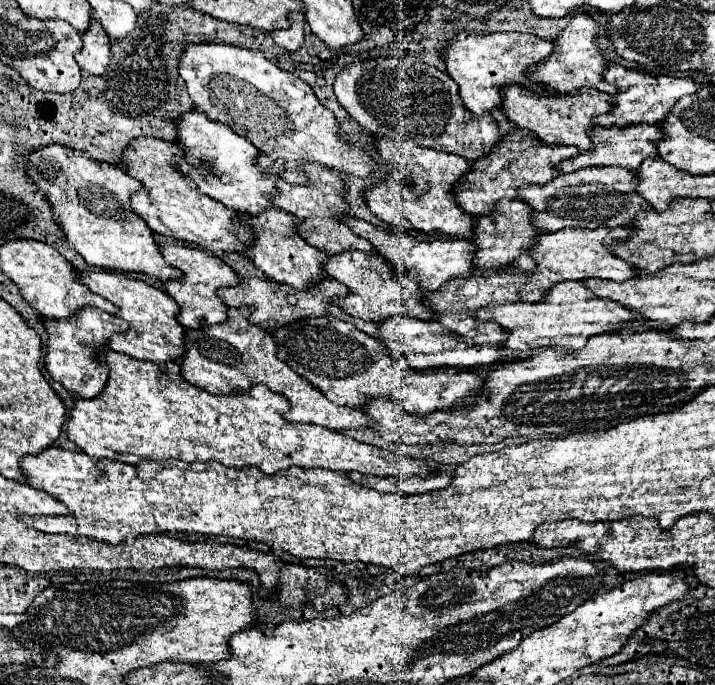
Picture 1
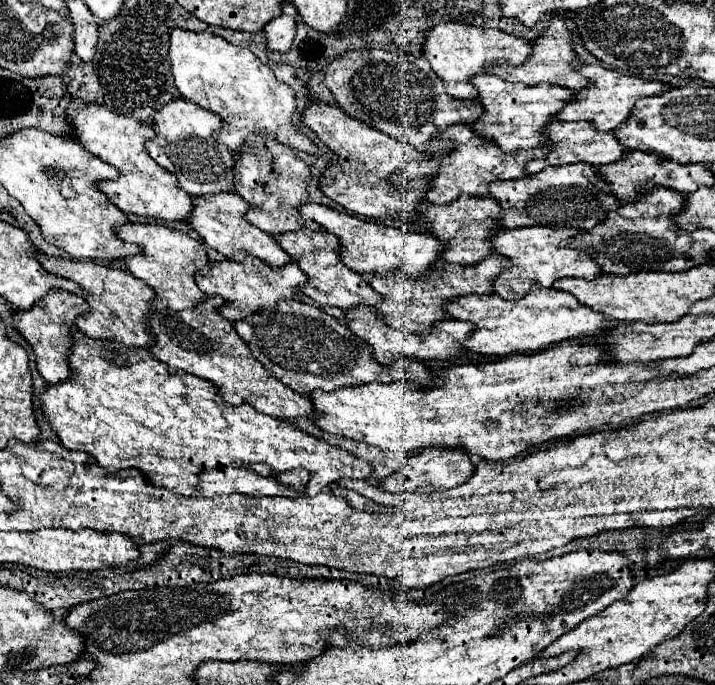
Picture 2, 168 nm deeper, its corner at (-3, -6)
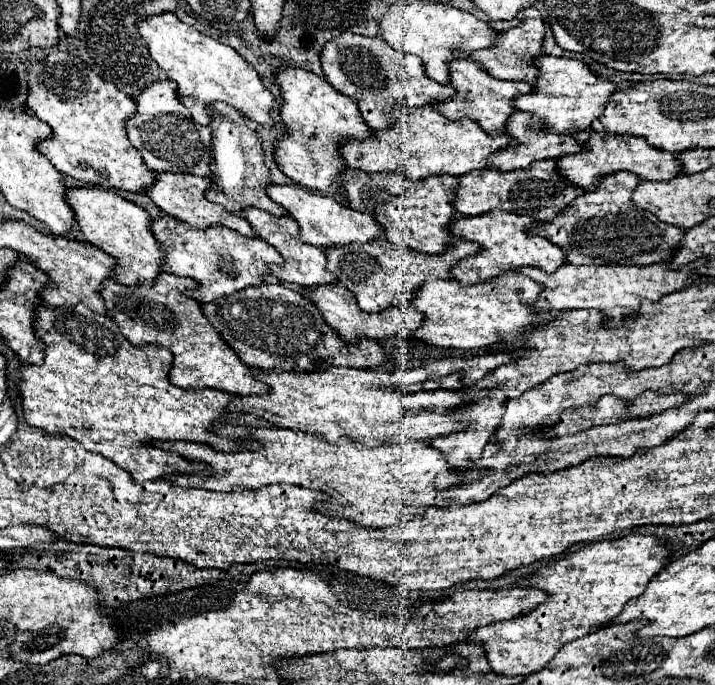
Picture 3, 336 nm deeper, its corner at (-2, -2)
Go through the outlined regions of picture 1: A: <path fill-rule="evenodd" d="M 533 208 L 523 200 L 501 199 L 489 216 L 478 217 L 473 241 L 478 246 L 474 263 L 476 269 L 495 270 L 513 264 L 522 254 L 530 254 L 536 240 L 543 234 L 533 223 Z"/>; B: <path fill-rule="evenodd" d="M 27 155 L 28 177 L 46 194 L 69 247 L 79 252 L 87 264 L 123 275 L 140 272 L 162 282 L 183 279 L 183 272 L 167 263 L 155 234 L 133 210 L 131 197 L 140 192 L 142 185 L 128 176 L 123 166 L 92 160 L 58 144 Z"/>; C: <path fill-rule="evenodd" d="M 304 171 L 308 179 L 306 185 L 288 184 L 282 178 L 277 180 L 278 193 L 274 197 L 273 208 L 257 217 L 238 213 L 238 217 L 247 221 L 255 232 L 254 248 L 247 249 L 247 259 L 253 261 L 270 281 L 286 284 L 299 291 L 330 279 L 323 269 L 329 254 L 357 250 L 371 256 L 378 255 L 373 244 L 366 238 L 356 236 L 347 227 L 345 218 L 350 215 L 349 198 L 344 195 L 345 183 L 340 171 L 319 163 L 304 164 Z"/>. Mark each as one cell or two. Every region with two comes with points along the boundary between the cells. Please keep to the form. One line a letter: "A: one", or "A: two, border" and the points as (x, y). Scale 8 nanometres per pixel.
A: one
B: one
C: two, border (274, 207), (279, 207), (294, 214), (299, 219), (298, 233), (309, 244), (328, 254)

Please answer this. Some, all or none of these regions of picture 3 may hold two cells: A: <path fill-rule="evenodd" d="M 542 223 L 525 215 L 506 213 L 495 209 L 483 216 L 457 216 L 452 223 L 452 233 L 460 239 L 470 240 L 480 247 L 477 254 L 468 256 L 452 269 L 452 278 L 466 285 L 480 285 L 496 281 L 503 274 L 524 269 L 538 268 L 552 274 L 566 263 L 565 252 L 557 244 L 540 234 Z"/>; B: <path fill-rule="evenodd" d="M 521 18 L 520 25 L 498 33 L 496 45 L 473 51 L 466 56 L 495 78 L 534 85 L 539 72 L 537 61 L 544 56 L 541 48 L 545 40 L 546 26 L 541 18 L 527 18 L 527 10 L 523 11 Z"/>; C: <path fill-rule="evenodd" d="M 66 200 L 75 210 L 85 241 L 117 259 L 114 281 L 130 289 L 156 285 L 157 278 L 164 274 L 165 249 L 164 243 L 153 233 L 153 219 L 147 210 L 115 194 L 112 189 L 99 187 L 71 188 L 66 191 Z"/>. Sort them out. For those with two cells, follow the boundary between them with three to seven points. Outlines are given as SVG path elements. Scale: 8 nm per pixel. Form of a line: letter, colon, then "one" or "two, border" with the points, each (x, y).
A: one
B: one
C: one

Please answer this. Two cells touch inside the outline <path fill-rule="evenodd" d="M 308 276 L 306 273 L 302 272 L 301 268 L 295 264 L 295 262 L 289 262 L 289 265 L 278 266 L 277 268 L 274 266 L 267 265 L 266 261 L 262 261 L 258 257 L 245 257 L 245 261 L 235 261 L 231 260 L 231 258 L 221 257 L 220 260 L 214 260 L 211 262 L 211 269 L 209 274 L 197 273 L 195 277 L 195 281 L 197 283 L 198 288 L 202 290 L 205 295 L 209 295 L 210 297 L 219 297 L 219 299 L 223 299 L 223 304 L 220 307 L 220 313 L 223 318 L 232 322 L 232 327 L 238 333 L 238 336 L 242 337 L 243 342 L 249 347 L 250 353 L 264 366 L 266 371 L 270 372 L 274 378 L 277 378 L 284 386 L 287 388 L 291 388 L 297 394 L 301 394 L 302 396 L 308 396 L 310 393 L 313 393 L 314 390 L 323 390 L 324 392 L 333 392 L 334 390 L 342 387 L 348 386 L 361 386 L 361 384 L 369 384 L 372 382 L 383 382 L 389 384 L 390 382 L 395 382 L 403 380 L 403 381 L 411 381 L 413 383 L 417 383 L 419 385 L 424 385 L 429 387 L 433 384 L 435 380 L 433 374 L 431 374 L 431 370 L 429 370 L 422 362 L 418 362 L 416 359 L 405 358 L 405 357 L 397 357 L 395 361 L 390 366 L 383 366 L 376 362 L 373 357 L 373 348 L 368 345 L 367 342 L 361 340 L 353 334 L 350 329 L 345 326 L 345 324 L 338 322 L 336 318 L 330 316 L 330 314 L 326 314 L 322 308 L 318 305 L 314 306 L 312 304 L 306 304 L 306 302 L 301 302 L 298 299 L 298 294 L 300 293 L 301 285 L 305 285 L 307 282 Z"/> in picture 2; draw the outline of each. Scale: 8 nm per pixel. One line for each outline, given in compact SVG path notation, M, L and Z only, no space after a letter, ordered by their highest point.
M221 257L220 260L211 262L209 274L197 273L195 281L198 288L205 295L223 299L220 313L229 322L242 320L249 314L263 309L275 309L277 302L283 299L298 298L301 285L305 285L308 276L302 272L295 262L289 265L274 266L267 265L258 257L245 257L245 261L235 261L231 258Z
M289 298L277 302L275 309L263 309L249 314L242 320L232 321L232 327L242 337L243 342L249 347L250 353L277 378L284 386L291 388L297 394L308 396L314 390L333 392L334 390L348 386L361 386L372 382L411 381L419 385L429 387L435 380L431 370L416 359L397 357L390 366L383 366L373 357L373 348L367 342L353 334L345 324L338 322L336 318L326 314L318 305L306 304L300 299Z

